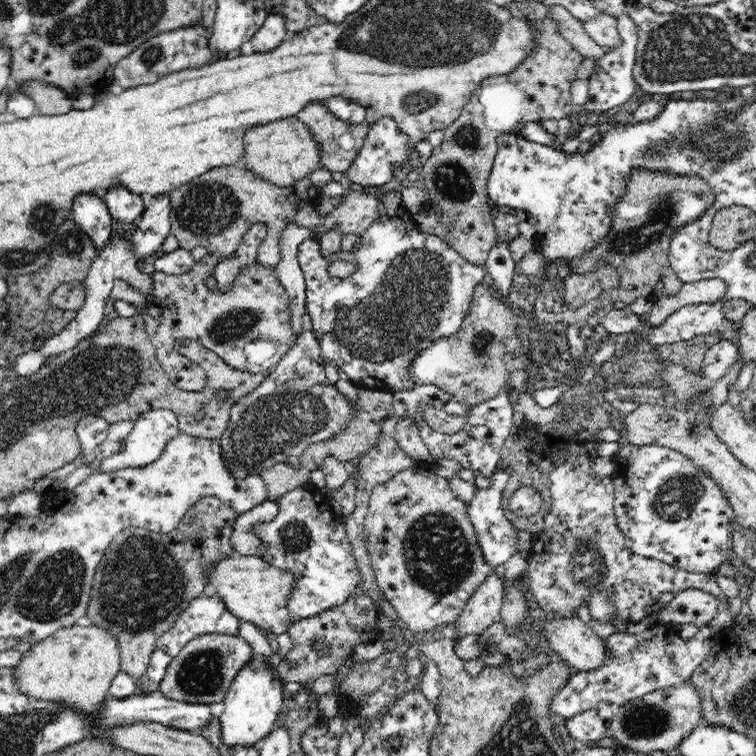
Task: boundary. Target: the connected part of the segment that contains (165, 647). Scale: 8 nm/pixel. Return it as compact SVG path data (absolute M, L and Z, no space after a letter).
M206 592L200 597L193 598L170 630L157 638L157 649L174 658L187 642L203 634L238 635L240 623L241 621L226 609L218 595Z

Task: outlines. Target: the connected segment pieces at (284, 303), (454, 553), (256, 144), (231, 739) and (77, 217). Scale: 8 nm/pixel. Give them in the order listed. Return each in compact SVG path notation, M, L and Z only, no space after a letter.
M208 253L184 274L170 275L154 271L151 274L151 293L145 295L144 306L139 310L164 372L179 389L185 392L195 393L196 390L202 390L207 385L207 374L197 362L176 351L175 342L179 339L197 341L201 346L215 352L228 366L252 374L271 371L282 360L295 340L290 322L289 296L278 280L276 269L254 262L252 266L246 266L244 270L240 270L240 274L236 274L236 280L228 288L228 292L217 292L208 288L206 278L212 275L218 263L218 255Z
M417 464L400 470L390 480L372 489L362 534L379 590L394 607L398 622L410 637L428 635L443 624L457 624L468 599L489 575L494 574L494 569L484 561L468 516L468 504L452 491L448 479L435 471L418 468Z
M297 115L256 126L247 131L243 142L241 165L276 186L294 186L299 179L321 167L319 143Z
M265 657L263 662L252 659L239 670L236 680L232 682L228 693L223 698L225 710L218 717L224 744L229 747L255 746L263 736L275 728L276 722L289 700L284 697L284 682L277 677L277 668L272 665L268 657Z
M94 193L80 194L74 198L70 218L94 241L100 250L110 239L112 222L109 209L105 202Z

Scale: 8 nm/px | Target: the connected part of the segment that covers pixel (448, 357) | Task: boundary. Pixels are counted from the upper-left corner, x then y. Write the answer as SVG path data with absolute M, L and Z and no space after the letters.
M488 279L479 282L475 286L469 313L464 317L460 330L452 336L436 339L432 346L416 355L408 367L408 374L414 384L433 384L469 408L466 416L456 416L435 406L419 404L418 409L423 411L422 419L433 430L445 434L458 432L469 419L470 407L494 398L500 391L508 389L510 367L504 364L504 355L512 353L521 358L523 347L515 332L514 312L497 299L493 290Z

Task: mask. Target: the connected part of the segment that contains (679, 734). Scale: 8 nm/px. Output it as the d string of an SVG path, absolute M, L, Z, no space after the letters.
M689 680L670 688L656 690L642 699L626 702L614 709L610 732L617 746L640 753L667 751L676 748L696 726L707 722L702 718L702 705L698 690Z

